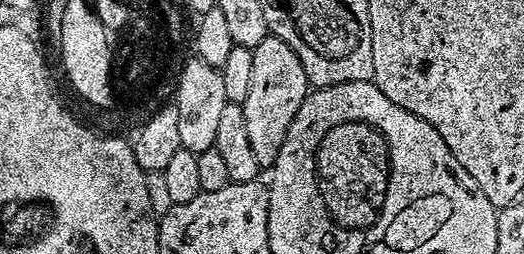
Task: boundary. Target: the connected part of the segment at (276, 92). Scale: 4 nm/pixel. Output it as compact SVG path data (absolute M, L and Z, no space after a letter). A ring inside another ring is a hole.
M275 33L262 39L253 48L253 54L254 77L247 99L241 106L245 113L251 144L260 164L271 165L279 159L296 120L300 118L312 90L311 79L307 76L307 67L303 64L302 57L285 40L278 39Z

